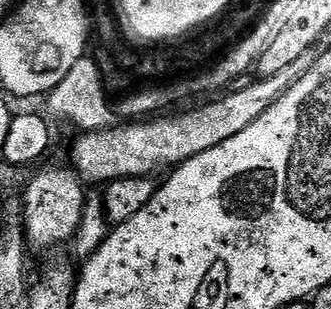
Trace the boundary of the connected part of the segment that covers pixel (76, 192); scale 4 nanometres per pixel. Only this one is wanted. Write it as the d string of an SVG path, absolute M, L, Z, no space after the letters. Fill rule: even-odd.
M68 164L44 165L36 170L38 173L30 179L29 186L25 189L23 236L30 250L57 249L65 244L68 246L76 238L77 229L85 214L86 186L78 177L77 170Z

